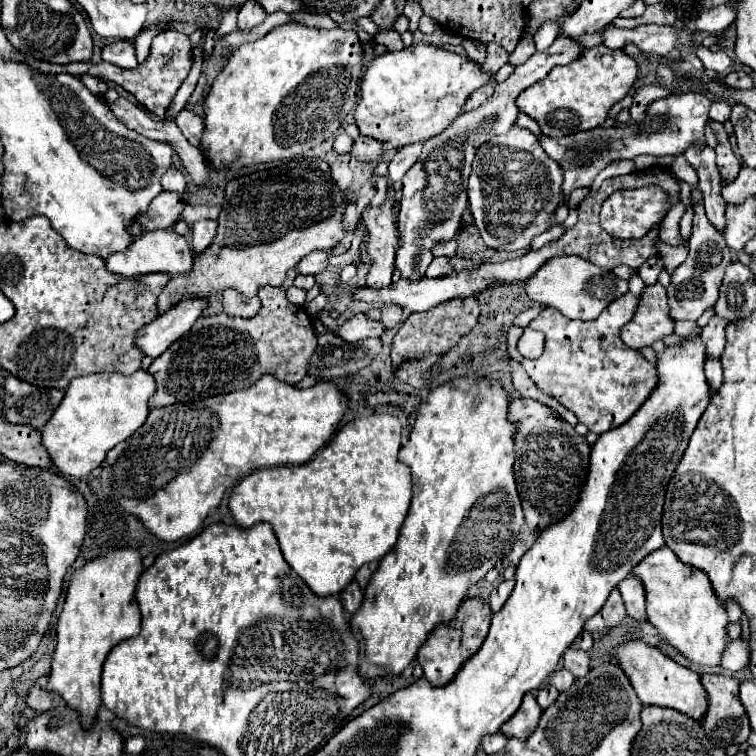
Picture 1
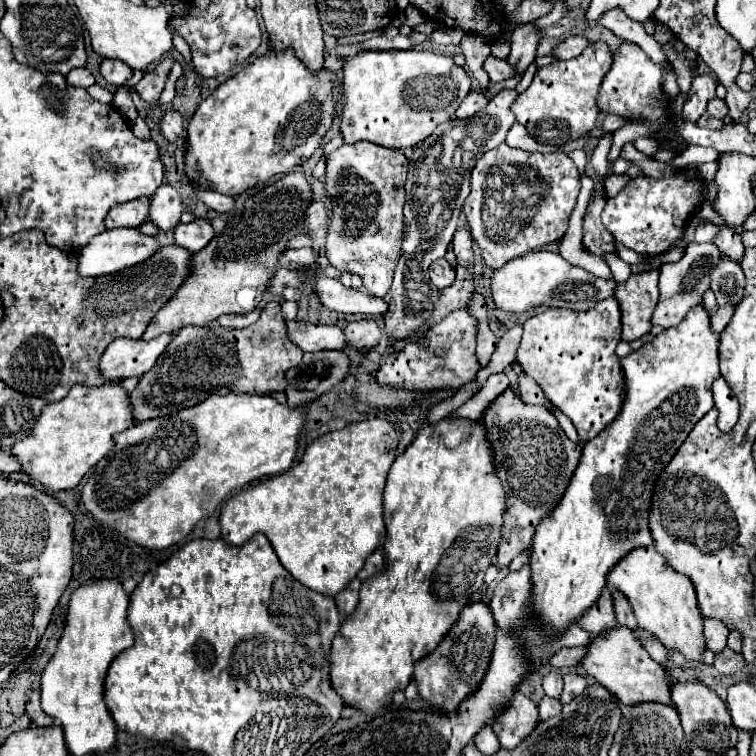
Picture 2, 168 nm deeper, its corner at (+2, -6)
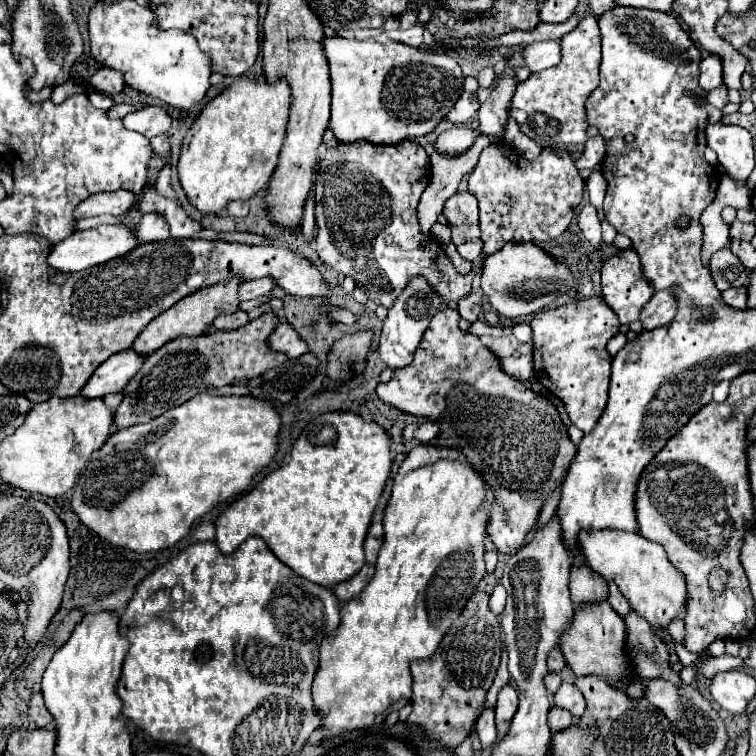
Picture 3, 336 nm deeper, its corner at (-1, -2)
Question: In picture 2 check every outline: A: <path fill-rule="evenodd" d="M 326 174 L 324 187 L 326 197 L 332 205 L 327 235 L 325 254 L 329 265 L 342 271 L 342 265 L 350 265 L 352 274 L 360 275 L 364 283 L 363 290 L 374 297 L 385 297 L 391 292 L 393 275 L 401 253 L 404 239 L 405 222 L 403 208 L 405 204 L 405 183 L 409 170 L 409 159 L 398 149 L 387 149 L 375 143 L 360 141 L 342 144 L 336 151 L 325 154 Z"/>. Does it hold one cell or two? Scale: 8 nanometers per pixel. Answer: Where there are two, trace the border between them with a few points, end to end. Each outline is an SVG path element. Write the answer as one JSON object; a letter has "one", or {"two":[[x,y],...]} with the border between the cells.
{"A":"one"}

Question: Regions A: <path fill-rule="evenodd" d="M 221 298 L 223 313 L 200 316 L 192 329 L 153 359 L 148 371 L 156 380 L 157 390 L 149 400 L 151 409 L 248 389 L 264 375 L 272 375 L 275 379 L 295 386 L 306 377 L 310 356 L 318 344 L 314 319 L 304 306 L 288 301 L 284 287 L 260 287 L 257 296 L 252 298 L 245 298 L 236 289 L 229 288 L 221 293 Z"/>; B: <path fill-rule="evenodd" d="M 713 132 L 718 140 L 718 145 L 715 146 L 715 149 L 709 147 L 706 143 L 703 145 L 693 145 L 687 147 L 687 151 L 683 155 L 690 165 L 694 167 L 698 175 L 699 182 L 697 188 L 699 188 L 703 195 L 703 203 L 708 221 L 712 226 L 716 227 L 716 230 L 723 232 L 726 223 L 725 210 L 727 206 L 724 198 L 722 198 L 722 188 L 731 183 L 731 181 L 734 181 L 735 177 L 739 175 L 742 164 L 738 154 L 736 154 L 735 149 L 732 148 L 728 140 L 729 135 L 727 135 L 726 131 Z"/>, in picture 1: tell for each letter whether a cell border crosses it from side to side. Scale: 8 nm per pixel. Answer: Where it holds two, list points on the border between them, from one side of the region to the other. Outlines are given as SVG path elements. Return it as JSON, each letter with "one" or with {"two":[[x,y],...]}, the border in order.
{"A":{"two":[[257,295],[260,302],[259,309],[251,317],[245,318],[223,313]]},"B":{"two":[[714,149],[715,160],[723,185]]}}

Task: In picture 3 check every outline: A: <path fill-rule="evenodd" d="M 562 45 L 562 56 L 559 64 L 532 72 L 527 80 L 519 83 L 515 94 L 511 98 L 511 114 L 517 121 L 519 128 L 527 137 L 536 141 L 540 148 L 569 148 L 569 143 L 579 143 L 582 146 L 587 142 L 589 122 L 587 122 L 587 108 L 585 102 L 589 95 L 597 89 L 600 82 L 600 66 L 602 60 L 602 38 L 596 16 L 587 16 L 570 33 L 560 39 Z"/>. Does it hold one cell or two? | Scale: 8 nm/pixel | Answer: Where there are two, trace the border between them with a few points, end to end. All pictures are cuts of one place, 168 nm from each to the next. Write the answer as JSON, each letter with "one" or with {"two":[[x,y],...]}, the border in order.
{"A":"one"}

